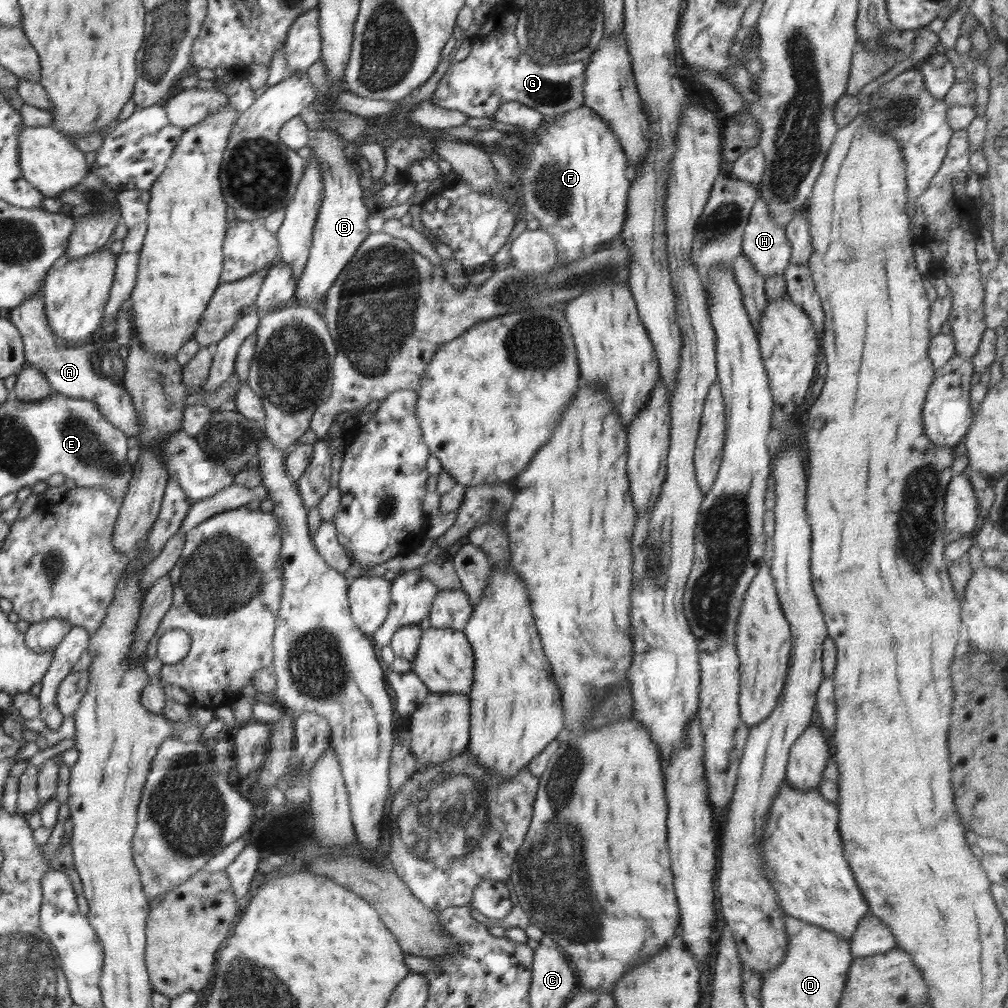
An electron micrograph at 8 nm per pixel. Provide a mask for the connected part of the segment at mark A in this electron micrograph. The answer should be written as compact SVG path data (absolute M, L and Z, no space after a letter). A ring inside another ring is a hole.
M40 287L32 297L28 297L24 303L10 310L10 320L13 320L25 337L26 360L30 362L30 366L45 373L53 393L93 401L104 414L103 418L106 421L112 422L127 438L134 438L140 443L138 437L141 425L137 420L138 414L130 394L123 385L119 386L112 378L102 377L92 369L88 347L70 348L62 338L52 332L45 312L43 290Z

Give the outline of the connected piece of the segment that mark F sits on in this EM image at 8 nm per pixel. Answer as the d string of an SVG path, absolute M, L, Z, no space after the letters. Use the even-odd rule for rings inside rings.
M586 105L573 111L566 111L554 121L546 122L532 141L532 147L522 166L522 202L531 218L540 222L540 229L546 230L554 239L557 248L558 265L567 265L577 258L586 257L606 248L614 238L621 236L628 189L631 181L626 177L628 159L622 143L608 127L608 121Z

